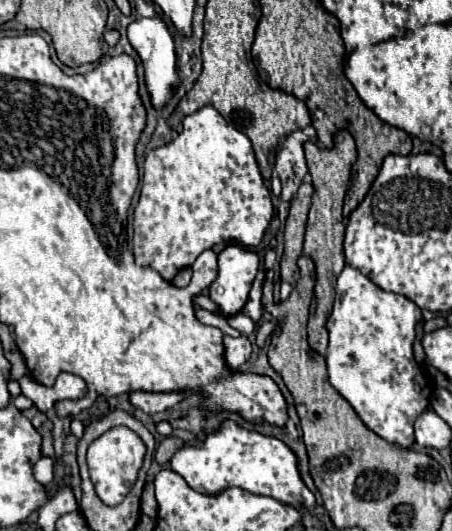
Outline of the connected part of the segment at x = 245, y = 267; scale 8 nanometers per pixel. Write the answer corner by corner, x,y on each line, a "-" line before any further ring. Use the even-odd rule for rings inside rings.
228,244
222,252
218,252
218,276
210,284
208,296
218,304
222,316
230,318
242,312
258,268
258,254
236,244

